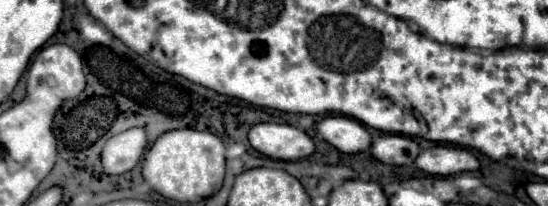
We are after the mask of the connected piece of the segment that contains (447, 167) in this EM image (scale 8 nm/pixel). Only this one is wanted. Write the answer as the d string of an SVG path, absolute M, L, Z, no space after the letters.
M438 145L438 147L424 149L420 157L416 157L414 165L424 173L450 177L464 171L476 171L480 167L480 161L466 149Z

